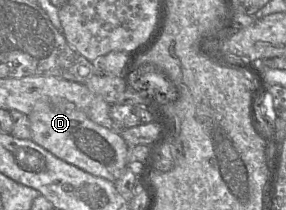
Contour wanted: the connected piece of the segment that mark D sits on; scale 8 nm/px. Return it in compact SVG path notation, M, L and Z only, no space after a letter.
M59 97L42 99L28 117L31 140L55 157L113 183L128 167L129 146L119 131L112 131L91 121L73 103Z

